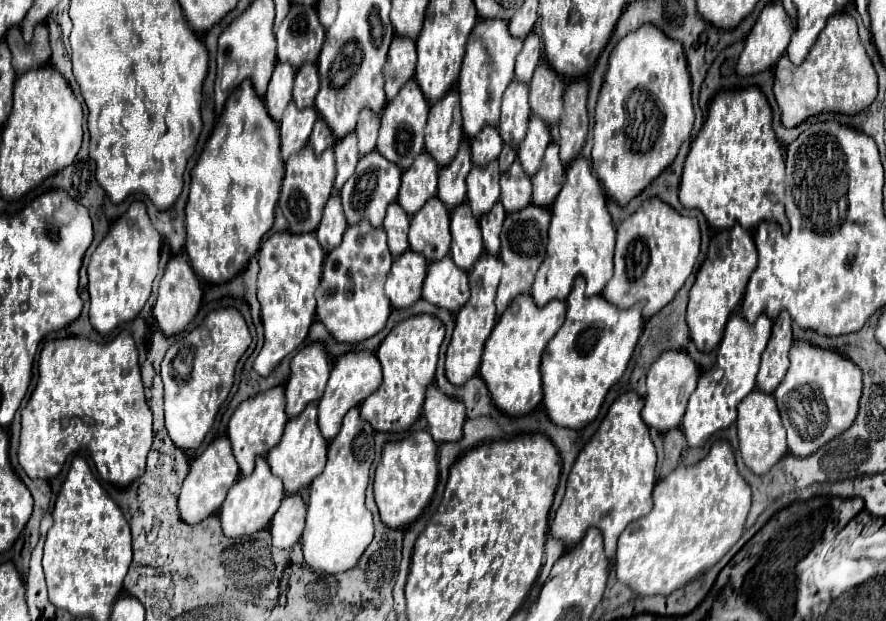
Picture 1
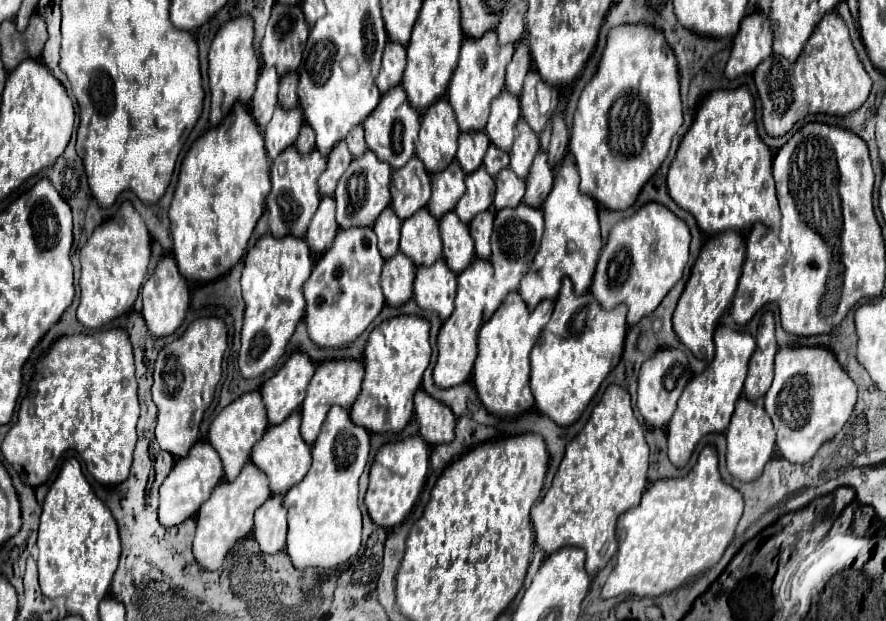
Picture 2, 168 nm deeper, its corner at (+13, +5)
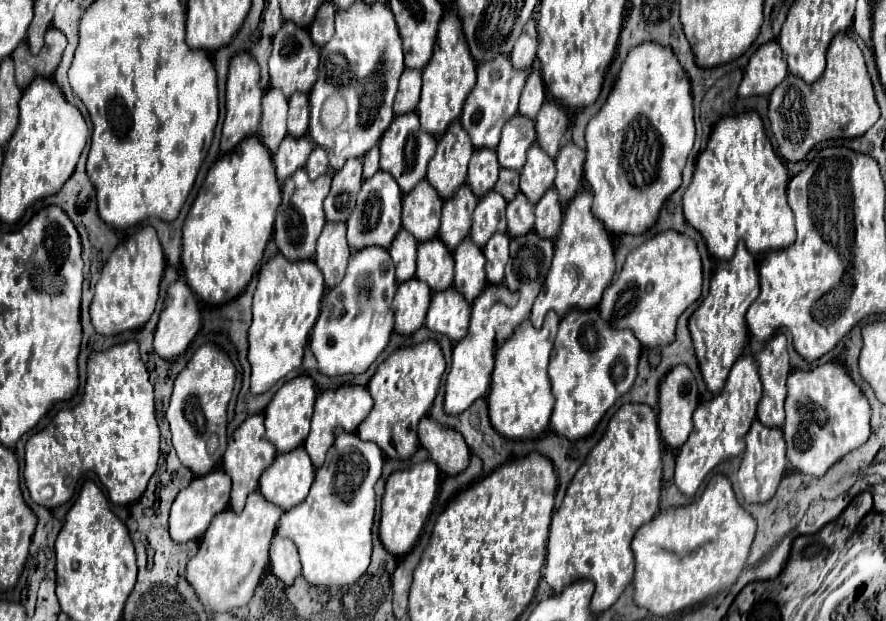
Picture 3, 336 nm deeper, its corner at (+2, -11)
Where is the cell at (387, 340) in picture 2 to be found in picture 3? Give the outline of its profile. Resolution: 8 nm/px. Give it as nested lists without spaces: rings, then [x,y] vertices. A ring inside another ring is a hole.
[[[423,340],[419,344],[395,350],[385,362],[379,364],[377,372],[367,384],[375,406],[367,420],[357,428],[357,436],[361,440],[375,442],[389,458],[409,458],[419,446],[417,424],[429,414],[443,372],[445,358],[437,340]]]

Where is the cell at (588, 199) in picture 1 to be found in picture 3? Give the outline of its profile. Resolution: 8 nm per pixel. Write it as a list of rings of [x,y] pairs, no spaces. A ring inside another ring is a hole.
[[[581,190],[573,200],[569,200],[565,208],[561,230],[555,238],[553,262],[547,272],[541,294],[537,296],[531,310],[533,328],[541,328],[543,318],[549,310],[557,312],[563,318],[563,314],[567,314],[569,308],[589,310],[589,308],[599,306],[603,290],[609,286],[615,274],[613,244],[601,220],[597,220],[591,214],[591,202],[593,202],[593,194],[589,190]]]

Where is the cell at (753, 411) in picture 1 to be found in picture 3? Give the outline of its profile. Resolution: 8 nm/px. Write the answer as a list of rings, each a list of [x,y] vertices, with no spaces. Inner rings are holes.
[[[753,420],[745,438],[745,452],[739,466],[739,488],[743,498],[747,502],[767,502],[775,494],[785,470],[787,470],[787,458],[785,458],[785,440],[781,428],[771,428],[761,424],[759,420]]]

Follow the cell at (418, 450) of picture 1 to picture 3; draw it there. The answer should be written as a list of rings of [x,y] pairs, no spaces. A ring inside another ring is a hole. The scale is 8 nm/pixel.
[[[427,460],[407,470],[397,470],[387,478],[385,494],[381,498],[381,528],[379,538],[393,556],[405,556],[417,542],[423,524],[433,508],[439,488],[439,468]]]

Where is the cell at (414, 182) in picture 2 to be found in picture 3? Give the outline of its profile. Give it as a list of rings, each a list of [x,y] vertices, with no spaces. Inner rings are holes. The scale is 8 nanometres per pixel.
[[[421,180],[411,192],[403,196],[403,228],[411,232],[419,242],[437,236],[443,200],[437,190]]]

